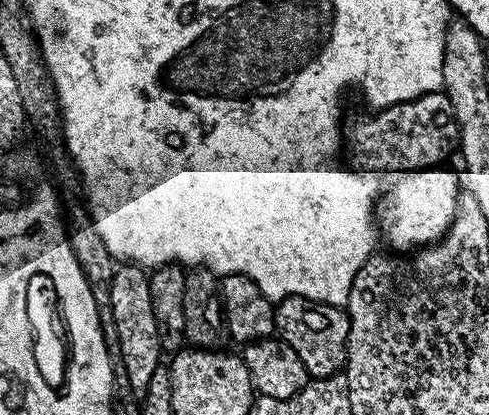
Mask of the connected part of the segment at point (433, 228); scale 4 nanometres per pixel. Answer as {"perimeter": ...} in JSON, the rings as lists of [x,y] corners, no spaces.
{"perimeter":[[[434,167],[431,169],[415,169],[412,170],[404,175],[398,176],[396,180],[397,182],[394,183],[393,186],[390,187],[389,190],[382,192],[380,194],[379,200],[375,206],[375,225],[376,228],[379,230],[380,236],[381,233],[383,236],[385,236],[385,241],[387,244],[390,245],[388,248],[393,251],[401,251],[397,249],[409,249],[408,251],[416,250],[418,247],[424,247],[427,245],[434,244],[441,240],[442,237],[444,237],[445,232],[451,227],[451,223],[455,219],[455,215],[457,214],[457,203],[461,199],[461,195],[463,192],[463,185],[462,182],[459,180],[457,182],[457,177],[455,174],[452,173],[451,170],[445,169],[449,167]]]}

